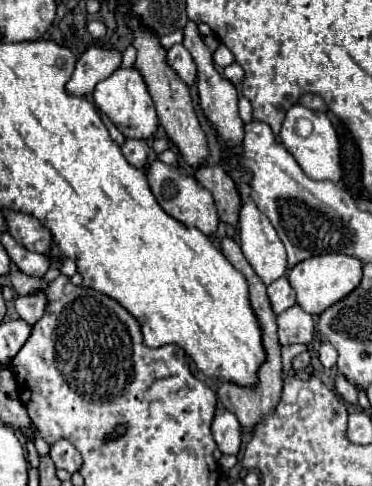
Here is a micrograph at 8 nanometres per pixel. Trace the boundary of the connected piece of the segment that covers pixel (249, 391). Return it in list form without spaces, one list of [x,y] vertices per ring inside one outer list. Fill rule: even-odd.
[[[224,238],[220,242],[220,248],[222,248],[222,254],[228,258],[228,262],[244,274],[246,282],[248,282],[248,290],[250,290],[250,304],[252,304],[252,310],[258,318],[258,324],[260,324],[260,330],[262,330],[262,346],[264,346],[264,352],[266,352],[266,360],[264,364],[258,368],[258,384],[248,388],[248,386],[240,386],[240,384],[234,384],[234,382],[222,382],[220,388],[218,388],[218,400],[222,402],[222,406],[230,412],[236,414],[238,422],[242,422],[242,430],[254,430],[254,426],[262,420],[264,414],[268,412],[274,412],[274,406],[280,402],[280,392],[282,392],[282,364],[280,364],[280,344],[278,344],[278,336],[276,336],[276,314],[272,312],[270,308],[270,300],[268,300],[268,294],[266,294],[266,286],[262,284],[262,280],[256,276],[256,272],[252,270],[252,266],[248,264],[248,260],[244,258],[240,246],[230,240],[230,238]]]

